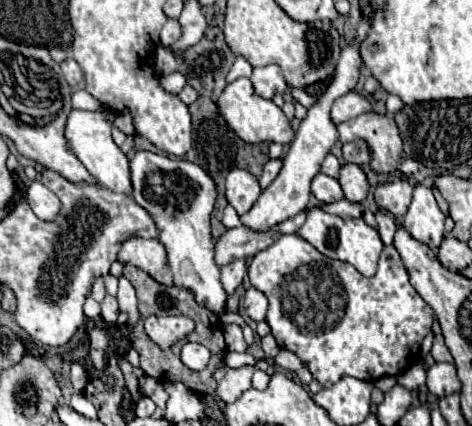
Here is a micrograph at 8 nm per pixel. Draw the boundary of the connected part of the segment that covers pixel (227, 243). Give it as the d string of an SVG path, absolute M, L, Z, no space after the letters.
M307 209L301 211L299 215L279 223L277 227L269 229L267 233L255 233L251 229L243 229L243 227L235 227L235 229L227 229L217 241L215 241L215 263L219 267L229 265L237 259L247 259L253 257L255 253L267 249L269 245L273 245L281 235L285 233L297 233L299 227L305 223L307 217Z

